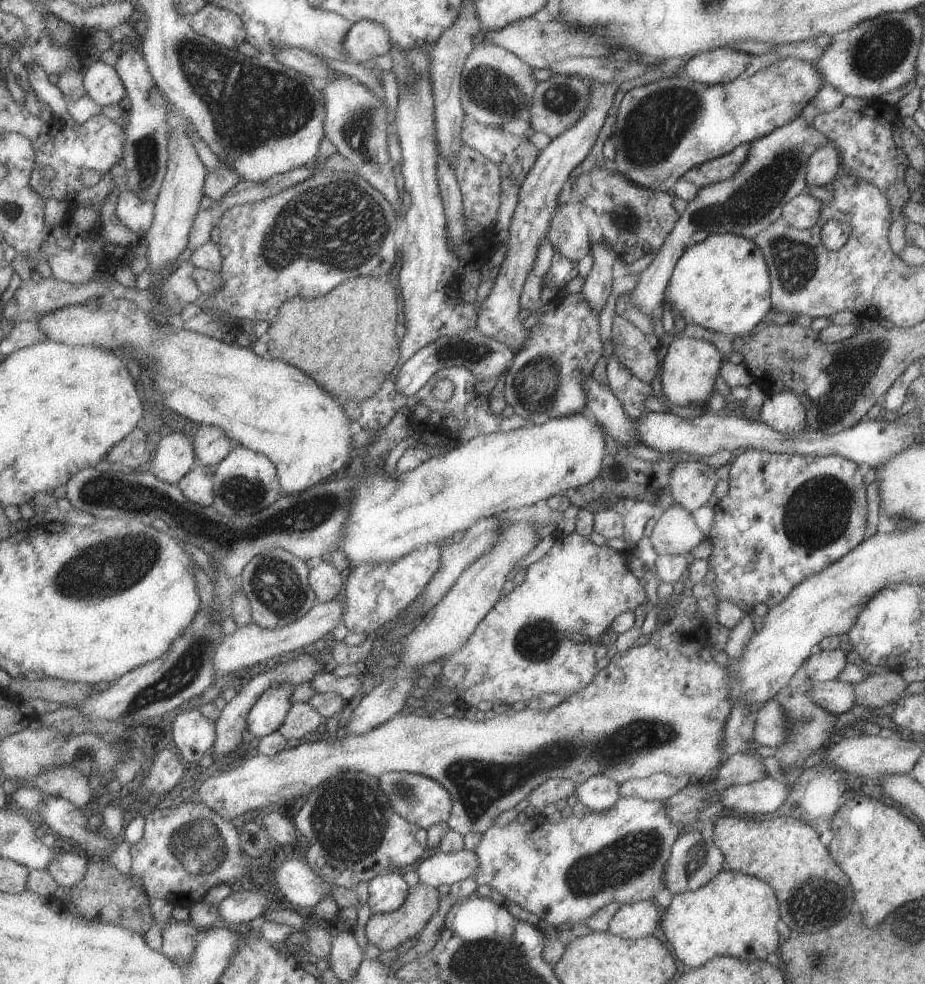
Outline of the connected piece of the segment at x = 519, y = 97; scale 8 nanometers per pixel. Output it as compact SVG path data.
M491 44L477 46L463 74L463 102L467 116L490 126L500 127L514 120L530 121L534 114L534 99L540 82L534 80L534 67L508 48Z

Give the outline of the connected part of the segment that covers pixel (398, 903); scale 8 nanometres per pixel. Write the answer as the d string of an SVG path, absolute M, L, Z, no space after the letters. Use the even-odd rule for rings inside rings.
M391 871L377 876L370 884L368 899L373 914L393 913L406 904L411 884L405 875Z

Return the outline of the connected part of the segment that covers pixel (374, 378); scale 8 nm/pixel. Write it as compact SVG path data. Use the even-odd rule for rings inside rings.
M360 276L356 280L348 280L344 282L342 286L338 286L336 290L330 292L330 296L322 296L322 298L306 298L306 296L295 296L290 298L282 306L280 316L271 323L271 327L268 330L271 340L268 343L269 356L274 359L282 359L302 370L305 370L314 380L317 380L326 390L329 390L335 397L344 396L346 400L368 400L374 398L381 393L382 388L394 370L398 368L398 363L401 361L402 350L400 350L400 336L396 332L398 328L398 316L400 316L400 300L398 300L398 293L396 292L396 286L392 282L384 282L380 278L370 278L370 276Z

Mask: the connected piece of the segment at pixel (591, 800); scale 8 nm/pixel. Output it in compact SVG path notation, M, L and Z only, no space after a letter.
M593 776L577 787L577 799L586 804L588 811L610 810L618 799L621 785L607 776Z

